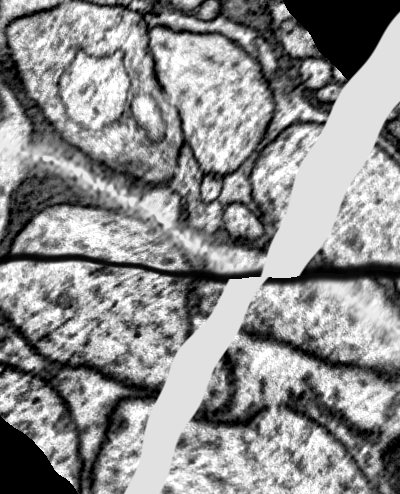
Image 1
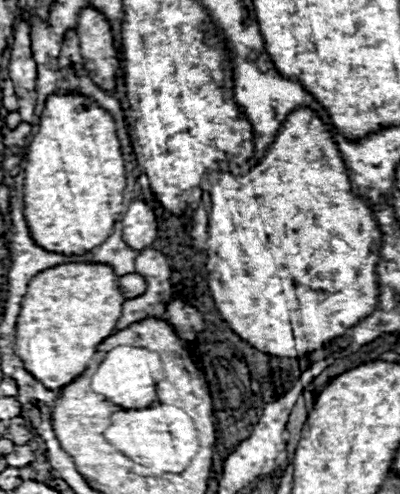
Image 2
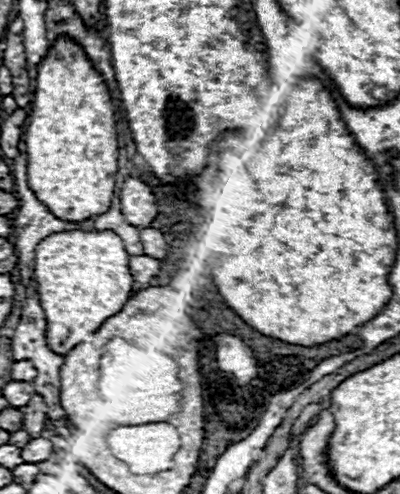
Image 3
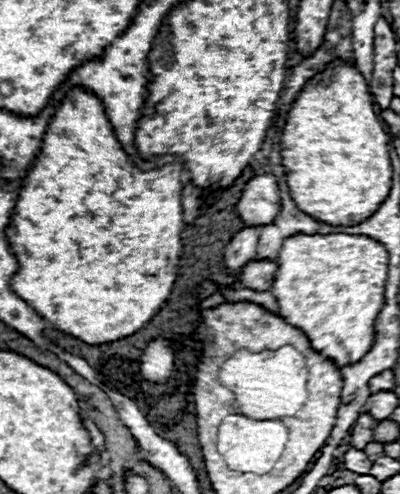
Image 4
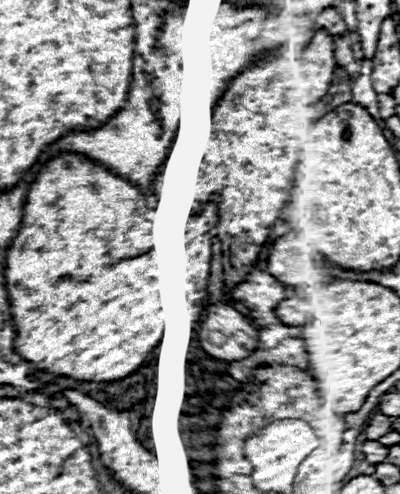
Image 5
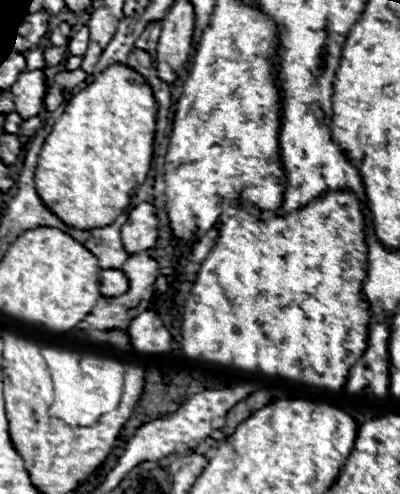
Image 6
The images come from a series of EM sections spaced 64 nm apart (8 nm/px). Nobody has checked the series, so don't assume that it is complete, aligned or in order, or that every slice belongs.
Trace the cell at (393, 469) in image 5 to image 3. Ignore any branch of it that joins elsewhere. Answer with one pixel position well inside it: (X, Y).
(26, 477)

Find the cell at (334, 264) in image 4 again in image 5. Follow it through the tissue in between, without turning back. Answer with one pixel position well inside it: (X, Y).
(357, 334)

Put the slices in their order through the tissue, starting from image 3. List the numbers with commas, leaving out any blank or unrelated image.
3, 4, 2, 6, 1, 5

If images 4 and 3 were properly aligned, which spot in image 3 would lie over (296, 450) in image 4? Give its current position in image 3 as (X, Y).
(91, 454)

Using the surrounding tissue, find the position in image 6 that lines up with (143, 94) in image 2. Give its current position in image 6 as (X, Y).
(199, 90)

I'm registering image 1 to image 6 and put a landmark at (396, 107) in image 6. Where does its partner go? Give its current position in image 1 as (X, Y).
(289, 487)

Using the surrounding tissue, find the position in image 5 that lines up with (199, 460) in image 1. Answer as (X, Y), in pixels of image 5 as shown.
(13, 121)

